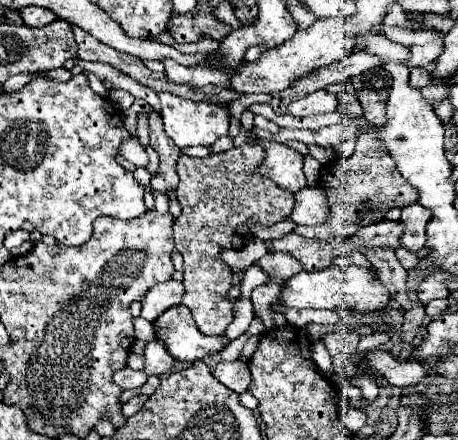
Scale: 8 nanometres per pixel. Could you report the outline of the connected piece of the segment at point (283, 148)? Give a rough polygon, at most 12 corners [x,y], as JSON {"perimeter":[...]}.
{"perimeter":[[284,143],[266,145],[260,173],[296,193],[306,187],[302,155]]}

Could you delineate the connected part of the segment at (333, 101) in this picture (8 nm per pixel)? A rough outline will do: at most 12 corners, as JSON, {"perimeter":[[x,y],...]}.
{"perimeter":[[316,91],[290,103],[294,117],[334,111],[338,99]]}

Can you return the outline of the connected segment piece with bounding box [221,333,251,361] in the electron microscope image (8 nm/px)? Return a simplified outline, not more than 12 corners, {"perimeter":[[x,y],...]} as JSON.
{"perimeter":[[242,334],[221,351],[221,359],[235,361],[251,336]]}

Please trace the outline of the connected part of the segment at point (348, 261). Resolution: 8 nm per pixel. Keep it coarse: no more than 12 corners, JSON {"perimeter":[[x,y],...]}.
{"perimeter":[[350,253],[346,257],[336,257],[336,265],[360,265],[374,269],[364,253]]}

